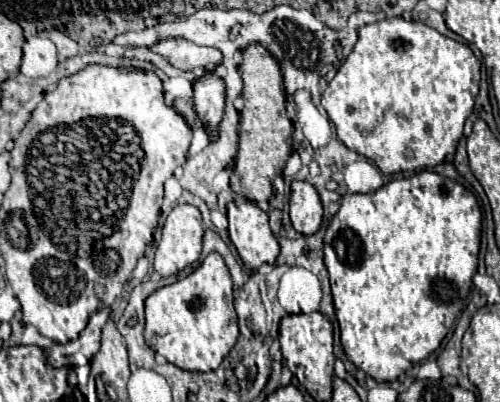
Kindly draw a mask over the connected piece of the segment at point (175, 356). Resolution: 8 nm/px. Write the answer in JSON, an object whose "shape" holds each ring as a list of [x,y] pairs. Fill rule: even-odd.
{"shape":[[[210,254],[186,278],[164,286],[146,298],[146,344],[170,364],[188,372],[216,370],[238,340],[230,272],[220,254]]]}

